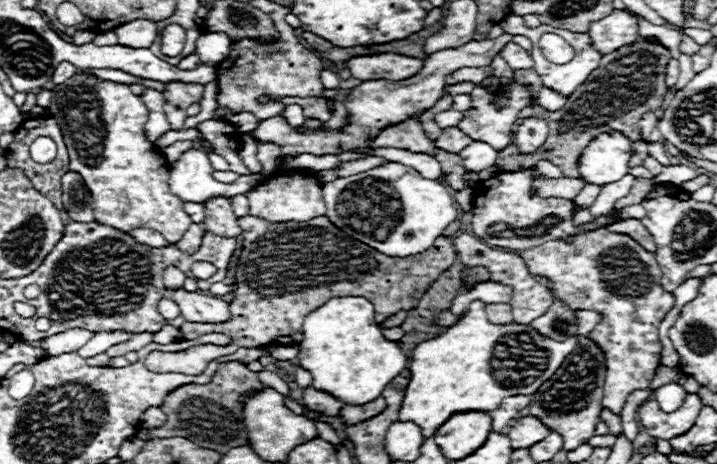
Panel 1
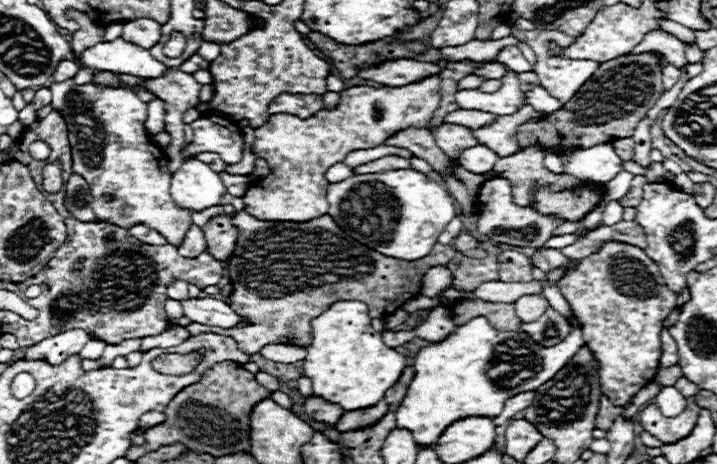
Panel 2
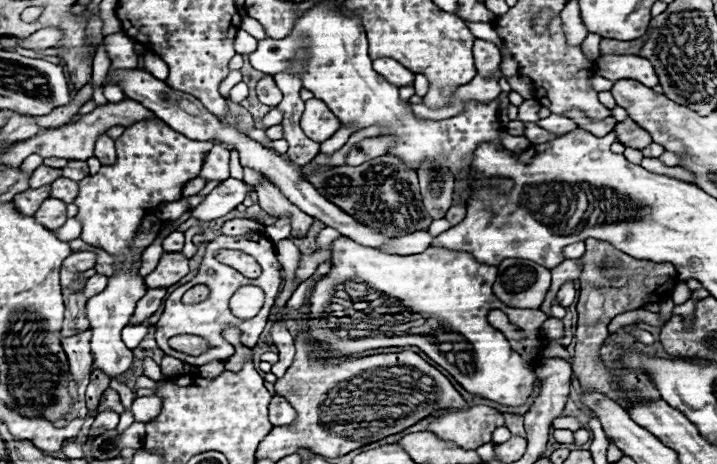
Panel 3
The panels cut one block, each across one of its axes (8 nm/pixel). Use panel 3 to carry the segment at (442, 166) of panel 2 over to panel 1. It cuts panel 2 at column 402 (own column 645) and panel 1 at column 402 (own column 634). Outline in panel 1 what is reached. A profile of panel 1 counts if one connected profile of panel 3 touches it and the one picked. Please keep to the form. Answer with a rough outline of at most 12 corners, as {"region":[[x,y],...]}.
{"region":[[418,120],[386,128],[372,148],[404,148],[436,156]]}

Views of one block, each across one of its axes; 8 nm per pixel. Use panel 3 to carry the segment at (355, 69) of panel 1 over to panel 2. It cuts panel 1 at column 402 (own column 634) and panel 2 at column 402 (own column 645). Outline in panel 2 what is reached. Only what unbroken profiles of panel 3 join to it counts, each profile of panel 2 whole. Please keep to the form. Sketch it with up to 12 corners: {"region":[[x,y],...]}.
{"region":[[398,58],[362,68],[358,76],[386,86],[422,80],[438,66]]}

